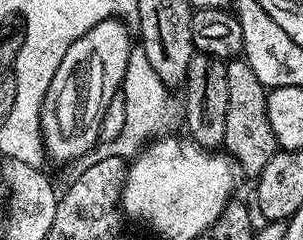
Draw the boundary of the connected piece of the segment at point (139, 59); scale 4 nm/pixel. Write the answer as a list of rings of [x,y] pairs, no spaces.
[[[140,43],[133,44],[130,48],[128,66],[125,69],[120,93],[124,97],[125,116],[119,136],[114,137],[112,141],[99,140],[88,153],[71,160],[64,169],[67,180],[73,181],[85,170],[92,169],[97,162],[106,161],[110,157],[120,157],[128,161],[135,157],[151,139],[177,134],[185,126],[186,110],[183,102],[172,96],[174,94],[171,88],[157,76]]]

